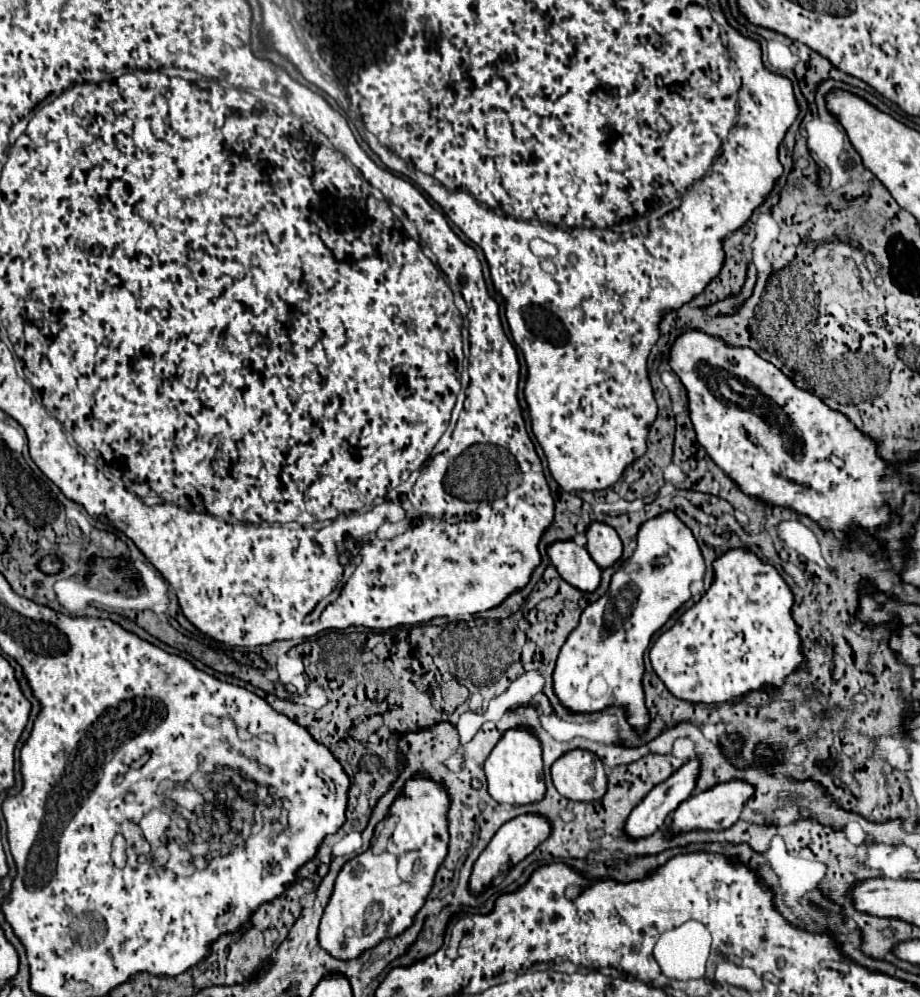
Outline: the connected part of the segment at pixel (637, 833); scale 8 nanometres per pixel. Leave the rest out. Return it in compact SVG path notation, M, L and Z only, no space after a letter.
M693 759L689 763L685 763L677 773L673 773L673 777L669 777L667 781L659 783L657 787L653 787L649 791L649 795L631 811L631 815L627 817L625 821L625 835L629 839L643 839L643 837L649 837L653 835L655 831L663 829L665 821L669 819L669 815L685 801L691 797L691 791L695 789L695 779L697 779L697 773L699 773L699 761Z

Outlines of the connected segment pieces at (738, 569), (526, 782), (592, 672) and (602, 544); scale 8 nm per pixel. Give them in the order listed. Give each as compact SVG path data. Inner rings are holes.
M731 549L721 555L715 563L715 581L699 603L687 609L679 621L659 635L649 651L649 659L657 677L677 699L693 705L719 705L719 703L741 703L749 691L781 689L787 675L795 673L807 663L801 651L801 637L797 623L791 615L795 603L789 585L777 573L775 567L763 563L755 553L745 549Z
M509 729L487 757L485 773L489 783L489 795L497 803L509 803L519 807L537 803L545 797L541 743L533 737L533 733L529 733L529 729Z
M667 511L661 517L649 519L641 525L637 535L637 549L629 561L625 561L619 571L613 575L609 593L603 595L597 603L587 605L581 613L579 625L571 631L567 641L563 643L557 665L553 671L553 691L561 705L569 713L601 713L609 707L619 707L625 711L627 723L643 735L651 723L649 709L645 707L645 693L643 693L643 653L649 647L649 641L657 629L661 629L669 617L691 599L691 583L701 581L705 577L705 561L701 557L701 549L693 537L693 533L677 519L675 513Z
M593 523L587 529L587 551L599 567L607 569L621 559L623 543L613 527L605 523Z

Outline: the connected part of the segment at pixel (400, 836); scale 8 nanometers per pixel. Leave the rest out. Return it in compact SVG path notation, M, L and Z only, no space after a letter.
M411 779L407 783L403 795L395 799L393 807L389 809L387 819L383 819L377 825L371 847L365 853L347 861L345 867L341 869L335 881L335 891L331 895L331 901L321 917L319 925L321 949L325 949L335 959L351 961L361 957L365 951L373 949L381 941L401 935L405 929L413 925L415 915L425 905L425 899L433 887L435 873L447 855L447 843L449 843L447 817L445 817L447 809L449 809L449 797L445 789L441 789L441 785L437 785L435 781Z

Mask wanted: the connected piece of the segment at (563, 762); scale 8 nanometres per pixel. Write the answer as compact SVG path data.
M575 749L573 753L565 753L561 759L557 759L551 767L551 777L553 783L557 787L557 791L569 799L569 801L583 801L583 803L593 803L593 801L601 801L603 795L607 793L607 775L605 775L605 767L601 763L599 757L595 757L589 751L581 751Z

